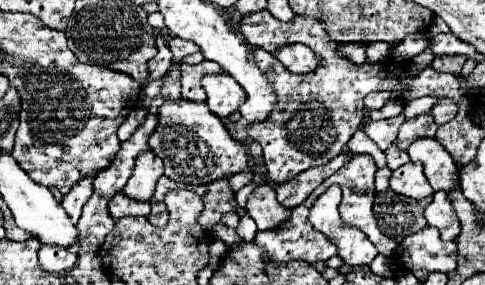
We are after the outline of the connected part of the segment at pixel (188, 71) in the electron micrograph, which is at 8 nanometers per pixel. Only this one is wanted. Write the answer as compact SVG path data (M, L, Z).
M210 61L202 65L186 65L182 63L182 99L188 101L206 101L206 93L200 85L200 79L208 73L222 73L220 65L214 65Z

